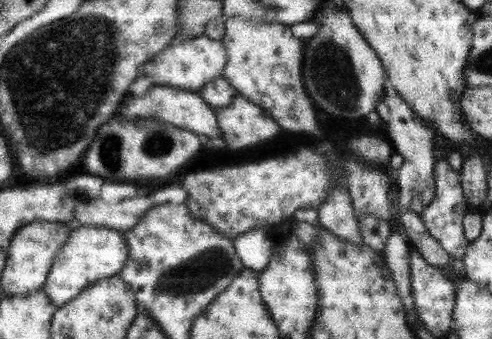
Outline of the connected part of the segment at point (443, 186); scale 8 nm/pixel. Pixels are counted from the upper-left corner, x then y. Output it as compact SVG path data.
M436 159L433 173L435 195L432 202L424 207L419 217L430 232L430 235L438 240L445 253L448 253L448 256L452 257L452 259L463 260L470 243L466 239L463 224L465 216L471 212L472 207L464 196L464 188L462 188L459 173L450 166L446 159Z

